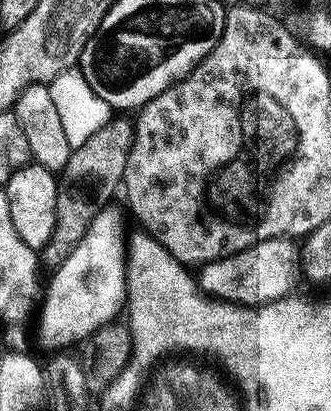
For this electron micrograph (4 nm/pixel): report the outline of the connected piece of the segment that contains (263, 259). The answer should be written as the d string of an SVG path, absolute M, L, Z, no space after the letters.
M291 238L267 239L253 247L242 249L233 255L227 255L224 259L215 259L213 263L203 264L199 268L198 287L205 296L225 304L243 305L248 309L255 309L265 303L273 303L276 299L283 299L289 294L288 291L298 279L298 247Z

